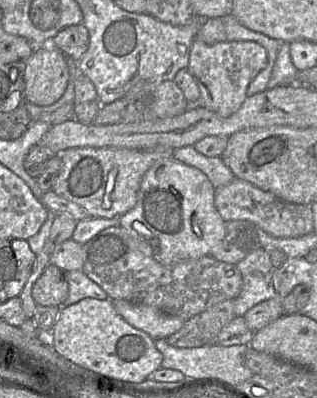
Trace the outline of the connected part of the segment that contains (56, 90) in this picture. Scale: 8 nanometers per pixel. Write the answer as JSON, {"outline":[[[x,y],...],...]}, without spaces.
{"outline":[[[39,45],[28,59],[25,74],[27,102],[48,106],[64,94],[69,81],[67,57],[51,45]]]}

